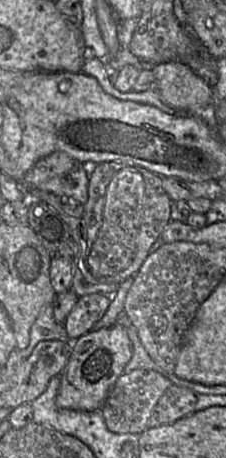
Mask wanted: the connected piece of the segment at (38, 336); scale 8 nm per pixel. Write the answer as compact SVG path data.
M53 304L44 307L30 330L30 342L29 345L20 350L22 358L28 358L36 345L45 340L62 340L67 341L67 331L64 324L58 323L53 314Z

